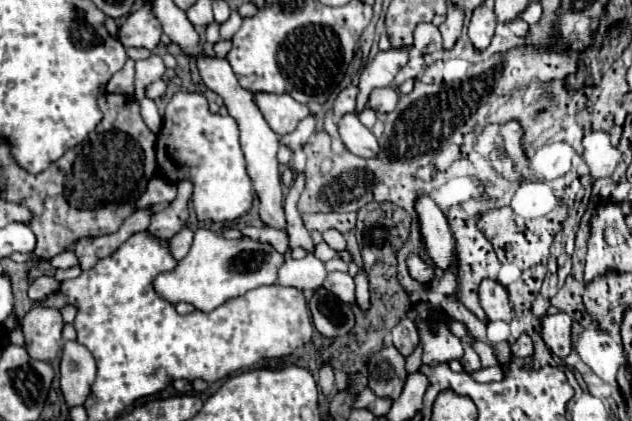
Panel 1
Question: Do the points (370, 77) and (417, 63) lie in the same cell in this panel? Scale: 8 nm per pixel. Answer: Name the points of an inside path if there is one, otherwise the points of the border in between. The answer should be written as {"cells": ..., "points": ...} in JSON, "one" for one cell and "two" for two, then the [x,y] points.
{"cells":"two","points":[[390,87],[397,72],[407,65],[410,55],[414,51]]}

